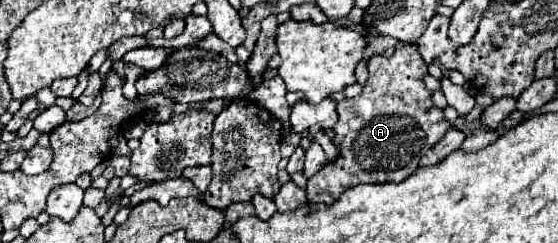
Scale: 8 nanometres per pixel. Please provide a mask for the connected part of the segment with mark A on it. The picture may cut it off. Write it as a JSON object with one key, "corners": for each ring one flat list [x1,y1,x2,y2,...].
{"corners":[[399,43,393,57,373,57,367,61,369,79,361,95,337,103,339,121,333,129,341,147,331,165,323,167,307,181,311,203,333,205,339,195,359,183,401,183,419,167,419,157,427,153,449,129,443,111,431,103,431,91,423,85,427,65,413,43]]}

